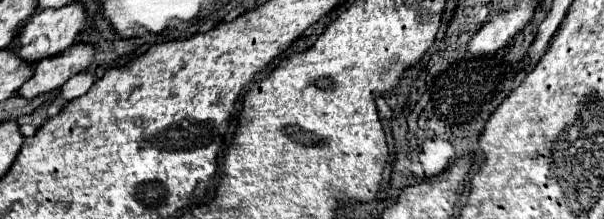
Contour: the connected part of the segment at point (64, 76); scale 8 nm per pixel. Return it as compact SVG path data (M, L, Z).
M75 43L65 51L39 61L33 67L31 79L17 91L17 95L25 99L33 99L41 93L59 89L69 77L87 69L89 63L93 61L93 55L95 55L95 49L91 45Z

